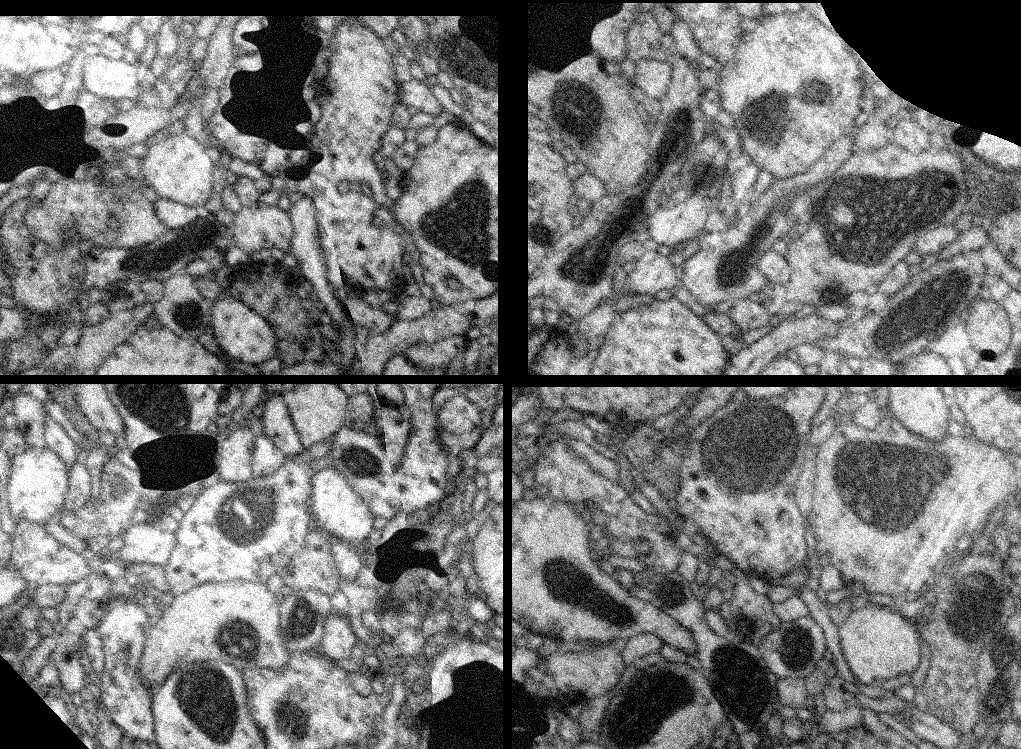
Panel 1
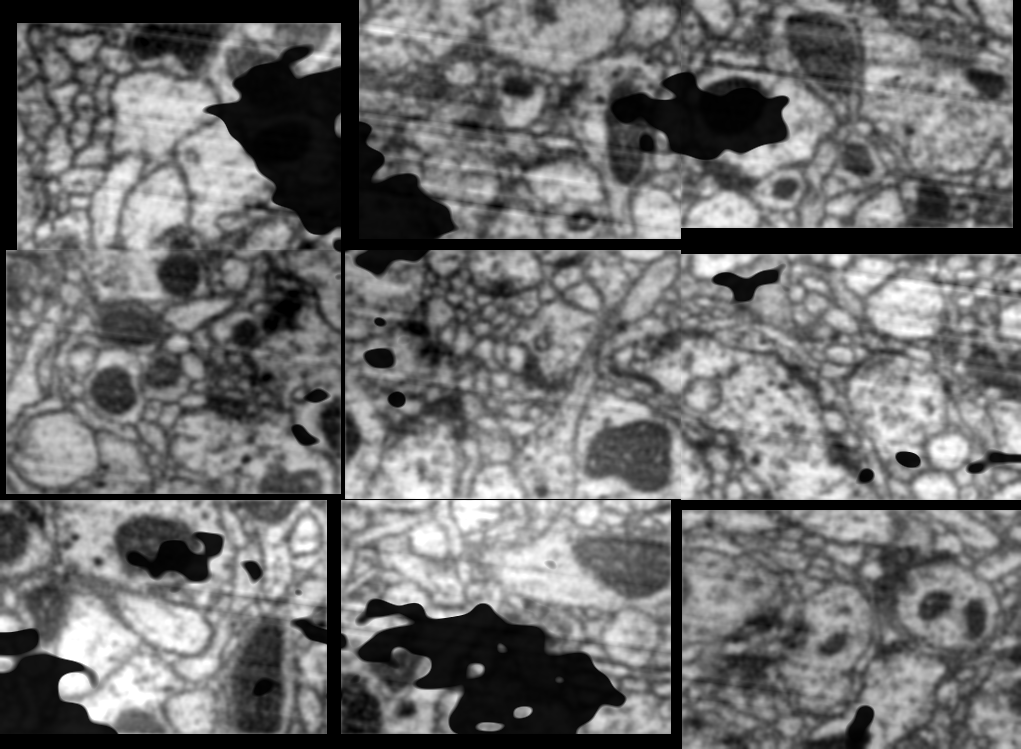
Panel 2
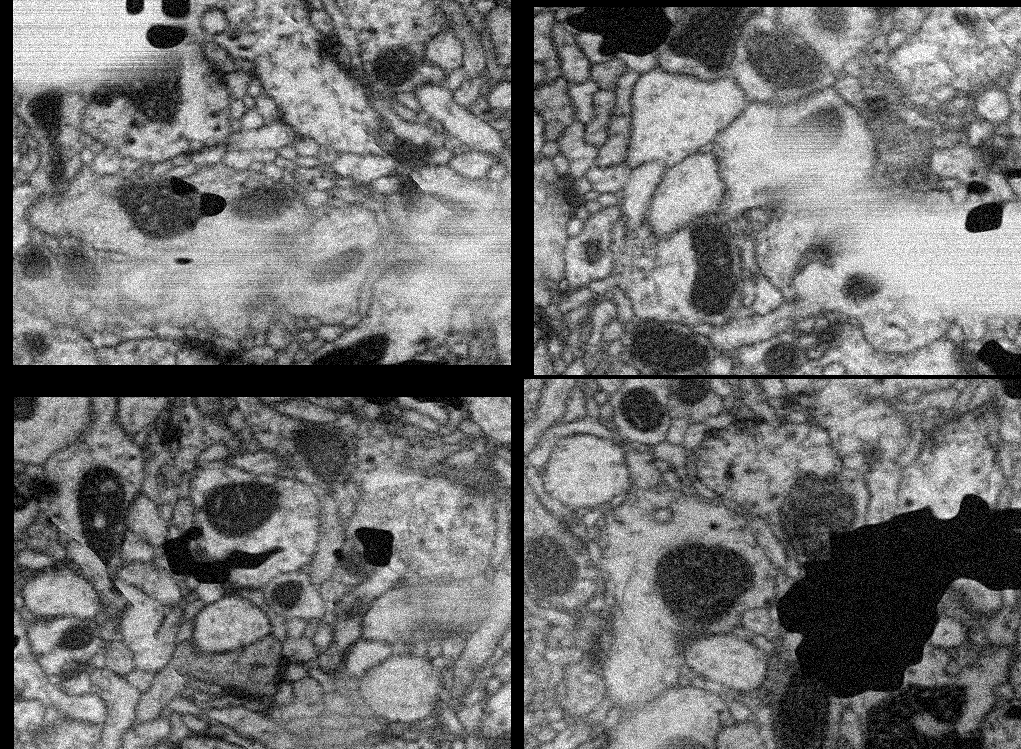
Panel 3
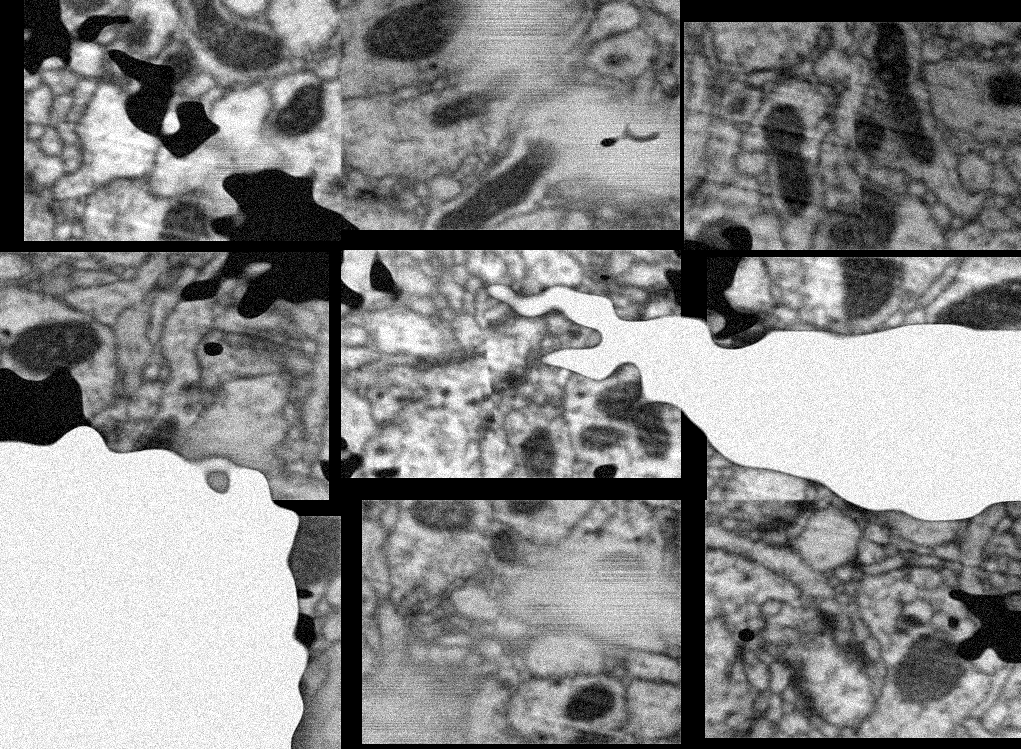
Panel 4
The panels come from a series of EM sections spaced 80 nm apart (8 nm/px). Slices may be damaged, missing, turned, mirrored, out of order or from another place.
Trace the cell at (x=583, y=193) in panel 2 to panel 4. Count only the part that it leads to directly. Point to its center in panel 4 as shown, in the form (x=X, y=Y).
(x=571, y=651)

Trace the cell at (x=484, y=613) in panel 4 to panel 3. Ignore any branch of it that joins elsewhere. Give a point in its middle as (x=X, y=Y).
(x=993, y=105)

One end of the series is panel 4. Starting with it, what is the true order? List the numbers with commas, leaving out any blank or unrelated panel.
4, 1, 3, 2

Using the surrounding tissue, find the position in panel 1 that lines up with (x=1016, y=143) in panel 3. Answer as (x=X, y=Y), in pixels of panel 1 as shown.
(x=351, y=603)

